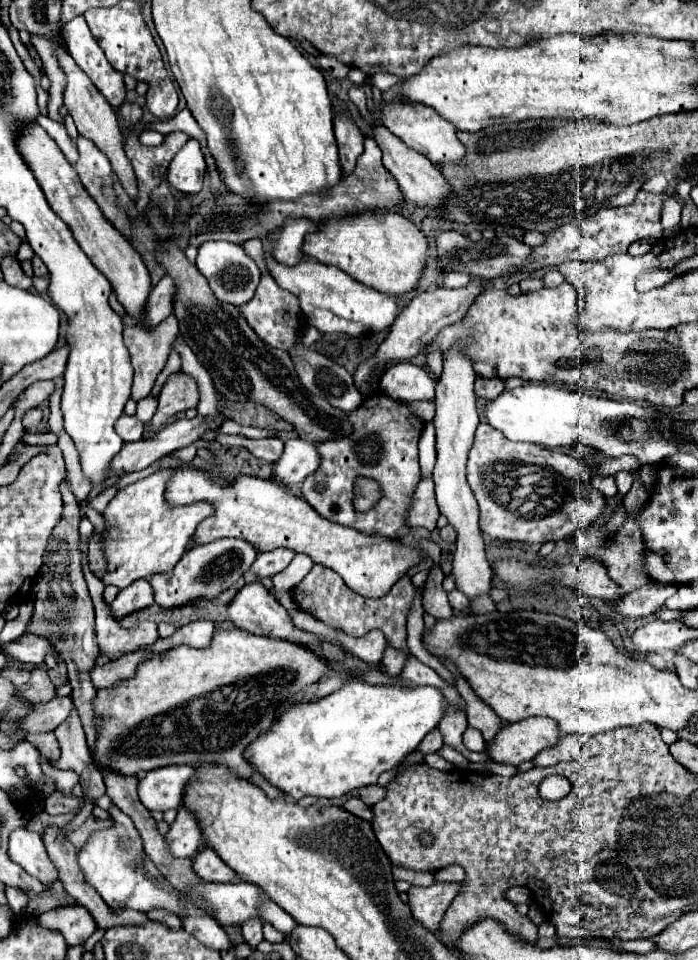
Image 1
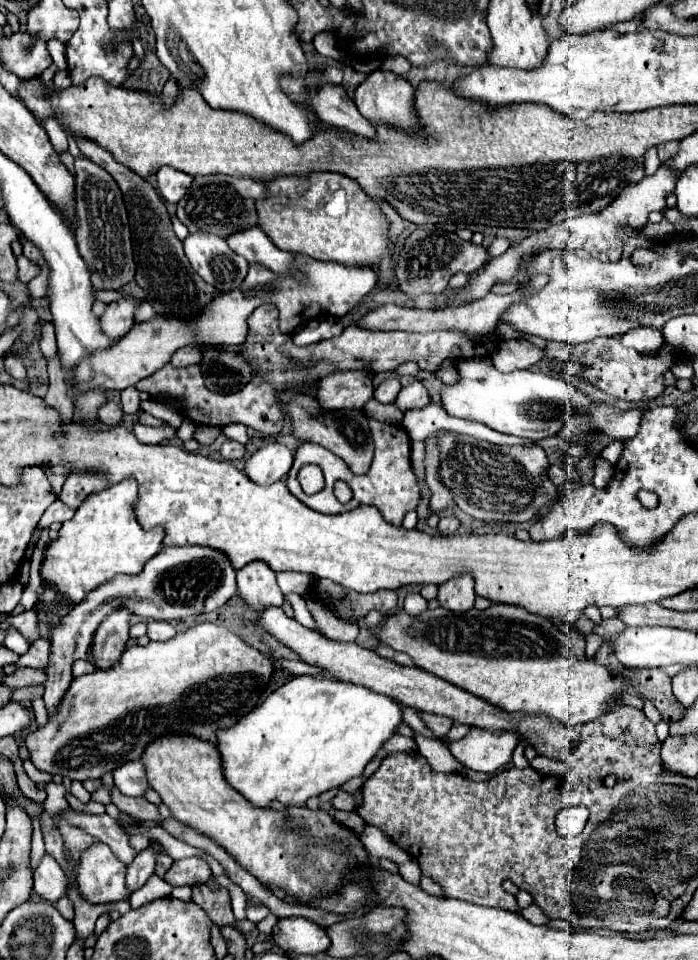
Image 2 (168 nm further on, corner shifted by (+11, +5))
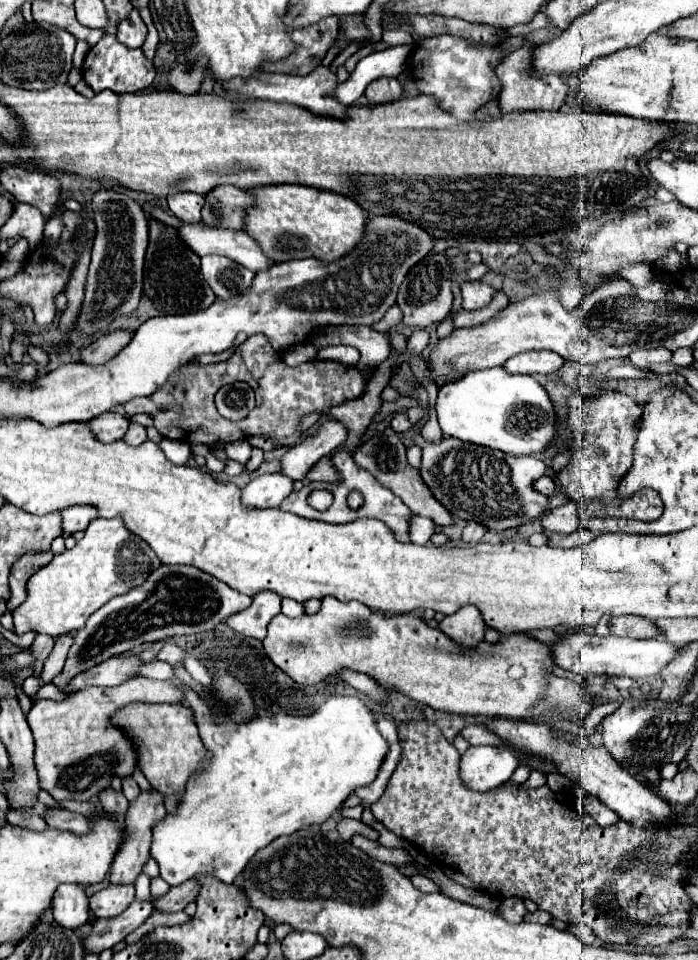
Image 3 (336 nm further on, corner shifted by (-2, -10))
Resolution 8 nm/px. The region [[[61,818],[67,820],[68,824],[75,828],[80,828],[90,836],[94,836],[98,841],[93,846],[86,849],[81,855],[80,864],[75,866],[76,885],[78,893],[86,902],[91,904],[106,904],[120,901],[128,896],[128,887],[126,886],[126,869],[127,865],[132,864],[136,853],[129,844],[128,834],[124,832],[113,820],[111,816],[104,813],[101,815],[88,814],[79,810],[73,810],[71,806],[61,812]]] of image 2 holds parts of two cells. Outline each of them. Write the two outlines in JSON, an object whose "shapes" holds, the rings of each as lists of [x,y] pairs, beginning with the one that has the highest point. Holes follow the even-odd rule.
{"shapes":[[[[71,806],[67,810],[63,810],[60,816],[67,820],[71,826],[80,828],[80,830],[109,846],[111,852],[121,860],[121,863],[132,864],[136,853],[129,845],[128,834],[118,826],[117,821],[113,820],[111,816],[106,813],[93,816],[87,812],[73,810]]],[[[97,841],[89,849],[86,849],[84,854],[81,855],[80,864],[75,866],[77,877],[75,884],[78,887],[78,893],[82,895],[86,902],[97,905],[125,899],[128,896],[128,887],[125,882],[126,869],[127,865],[121,863],[121,860],[111,852],[109,846]]]]}

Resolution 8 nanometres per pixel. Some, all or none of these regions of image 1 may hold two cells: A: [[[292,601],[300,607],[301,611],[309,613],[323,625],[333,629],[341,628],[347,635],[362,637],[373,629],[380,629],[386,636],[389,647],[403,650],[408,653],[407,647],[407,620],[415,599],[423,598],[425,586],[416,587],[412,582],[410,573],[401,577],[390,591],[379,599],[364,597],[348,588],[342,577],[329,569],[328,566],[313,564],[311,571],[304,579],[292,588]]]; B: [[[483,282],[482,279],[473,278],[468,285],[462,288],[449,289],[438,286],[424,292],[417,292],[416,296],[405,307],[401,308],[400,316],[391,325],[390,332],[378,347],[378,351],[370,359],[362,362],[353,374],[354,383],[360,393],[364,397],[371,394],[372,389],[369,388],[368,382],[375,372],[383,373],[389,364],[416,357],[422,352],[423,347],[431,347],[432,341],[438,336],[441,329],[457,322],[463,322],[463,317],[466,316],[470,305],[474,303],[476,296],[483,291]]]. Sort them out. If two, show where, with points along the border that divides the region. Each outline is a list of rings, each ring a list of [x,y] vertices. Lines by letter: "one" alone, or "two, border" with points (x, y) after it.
A: one
B: one

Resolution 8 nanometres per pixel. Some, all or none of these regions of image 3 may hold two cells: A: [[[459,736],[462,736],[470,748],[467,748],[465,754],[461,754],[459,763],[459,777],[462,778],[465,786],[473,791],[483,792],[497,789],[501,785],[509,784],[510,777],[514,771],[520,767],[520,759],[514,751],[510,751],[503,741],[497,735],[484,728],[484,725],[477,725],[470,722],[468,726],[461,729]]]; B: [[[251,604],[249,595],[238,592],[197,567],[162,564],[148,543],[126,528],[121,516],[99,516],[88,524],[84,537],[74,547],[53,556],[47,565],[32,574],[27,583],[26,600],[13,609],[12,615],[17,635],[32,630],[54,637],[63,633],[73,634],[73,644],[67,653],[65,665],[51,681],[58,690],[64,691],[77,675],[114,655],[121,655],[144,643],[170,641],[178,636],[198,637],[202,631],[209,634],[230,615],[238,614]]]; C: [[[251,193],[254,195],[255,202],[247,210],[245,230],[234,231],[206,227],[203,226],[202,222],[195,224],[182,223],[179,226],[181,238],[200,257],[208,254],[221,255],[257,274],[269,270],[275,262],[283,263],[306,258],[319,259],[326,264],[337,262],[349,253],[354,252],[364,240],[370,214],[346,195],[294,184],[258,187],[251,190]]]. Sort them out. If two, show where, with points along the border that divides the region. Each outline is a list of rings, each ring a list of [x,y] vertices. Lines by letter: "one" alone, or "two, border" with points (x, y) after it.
A: two, border (471, 746), (480, 744), (504, 746)
B: two, border (161, 564), (140, 584), (124, 594), (113, 596), (102, 604), (83, 625), (72, 633)
C: two, border (245, 230), (249, 236), (257, 241), (261, 250), (274, 262)

